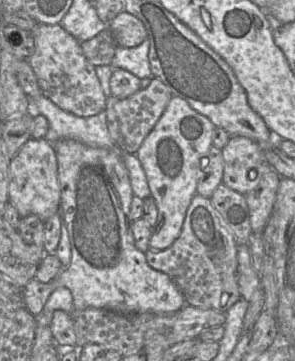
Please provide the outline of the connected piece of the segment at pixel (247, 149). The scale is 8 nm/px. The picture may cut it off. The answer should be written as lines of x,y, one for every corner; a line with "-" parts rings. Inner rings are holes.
230,136
221,154
222,183
243,195
256,187
264,172
273,169
259,145
244,136

